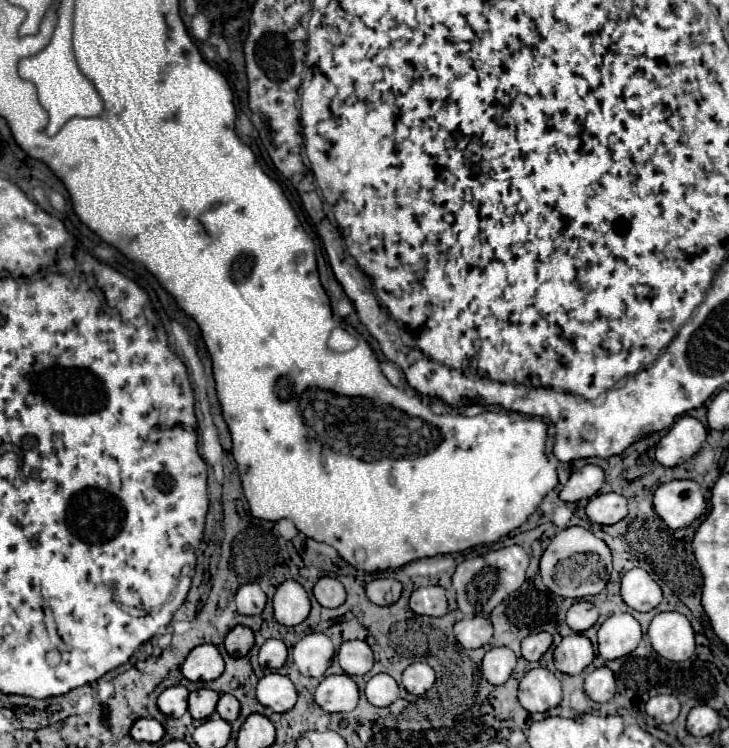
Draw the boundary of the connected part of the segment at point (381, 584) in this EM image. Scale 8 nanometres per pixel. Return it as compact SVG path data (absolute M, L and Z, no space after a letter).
M373 579L367 585L367 597L375 605L391 605L401 595L401 583L397 579Z

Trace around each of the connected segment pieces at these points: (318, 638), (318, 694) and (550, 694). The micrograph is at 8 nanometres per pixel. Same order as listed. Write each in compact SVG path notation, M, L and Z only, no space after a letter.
M323 633L305 635L293 647L293 659L299 671L307 677L323 677L335 655L333 641Z
M329 675L315 691L315 703L327 713L347 713L355 709L357 697L357 685L349 675Z
M531 669L519 683L519 703L529 713L543 713L561 703L561 683L549 669Z

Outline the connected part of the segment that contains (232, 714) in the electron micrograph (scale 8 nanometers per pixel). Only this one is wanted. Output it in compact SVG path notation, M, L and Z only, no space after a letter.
M223 695L217 703L217 713L229 723L235 721L239 717L239 701L233 695Z

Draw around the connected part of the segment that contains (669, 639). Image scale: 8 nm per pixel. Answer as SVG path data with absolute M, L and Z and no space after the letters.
M657 613L647 633L653 649L669 661L687 661L695 651L691 623L681 613Z

